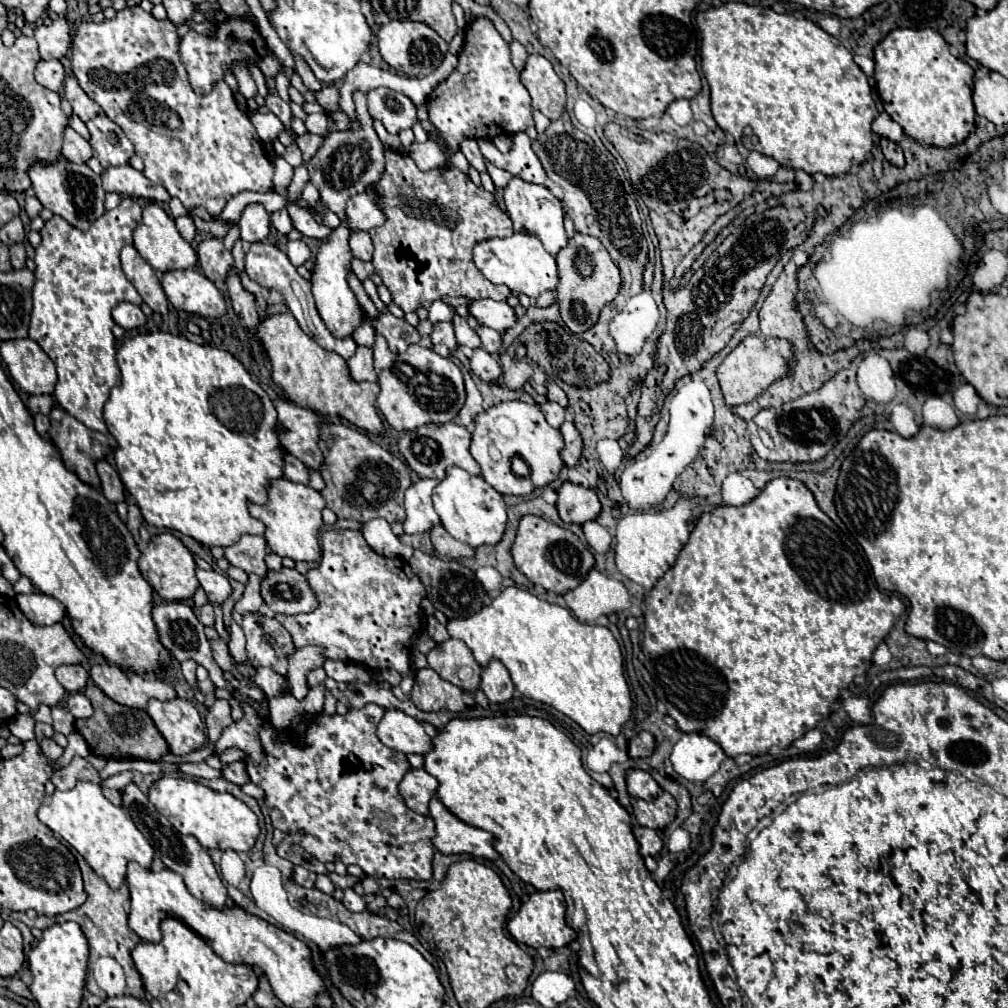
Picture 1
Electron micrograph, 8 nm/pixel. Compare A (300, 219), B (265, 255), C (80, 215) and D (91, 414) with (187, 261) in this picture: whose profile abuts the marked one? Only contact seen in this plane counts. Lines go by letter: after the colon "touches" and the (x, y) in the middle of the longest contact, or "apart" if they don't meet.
A: apart
B: apart
C: apart
D: touches (138, 225)

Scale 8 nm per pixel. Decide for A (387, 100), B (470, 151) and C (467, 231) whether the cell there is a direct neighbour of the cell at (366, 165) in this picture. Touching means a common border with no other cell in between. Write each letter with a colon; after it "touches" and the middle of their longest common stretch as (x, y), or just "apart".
A: touches (367, 108)
B: apart
C: touches (383, 170)

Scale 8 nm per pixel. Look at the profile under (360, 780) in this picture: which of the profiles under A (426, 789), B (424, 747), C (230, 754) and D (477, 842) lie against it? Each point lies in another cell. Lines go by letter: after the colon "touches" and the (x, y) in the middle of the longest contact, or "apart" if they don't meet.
A: touches (405, 800)
B: touches (382, 741)
C: touches (237, 748)
D: touches (435, 832)

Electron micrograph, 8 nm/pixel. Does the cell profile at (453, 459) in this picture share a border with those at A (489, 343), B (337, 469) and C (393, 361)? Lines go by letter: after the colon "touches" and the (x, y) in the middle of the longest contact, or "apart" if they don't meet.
A: apart
B: touches (406, 464)
C: touches (428, 424)

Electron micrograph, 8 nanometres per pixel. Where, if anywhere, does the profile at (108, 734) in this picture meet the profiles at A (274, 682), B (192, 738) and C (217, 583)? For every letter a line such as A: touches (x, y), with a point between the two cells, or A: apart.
A: apart
B: touches (158, 729)
C: apart

